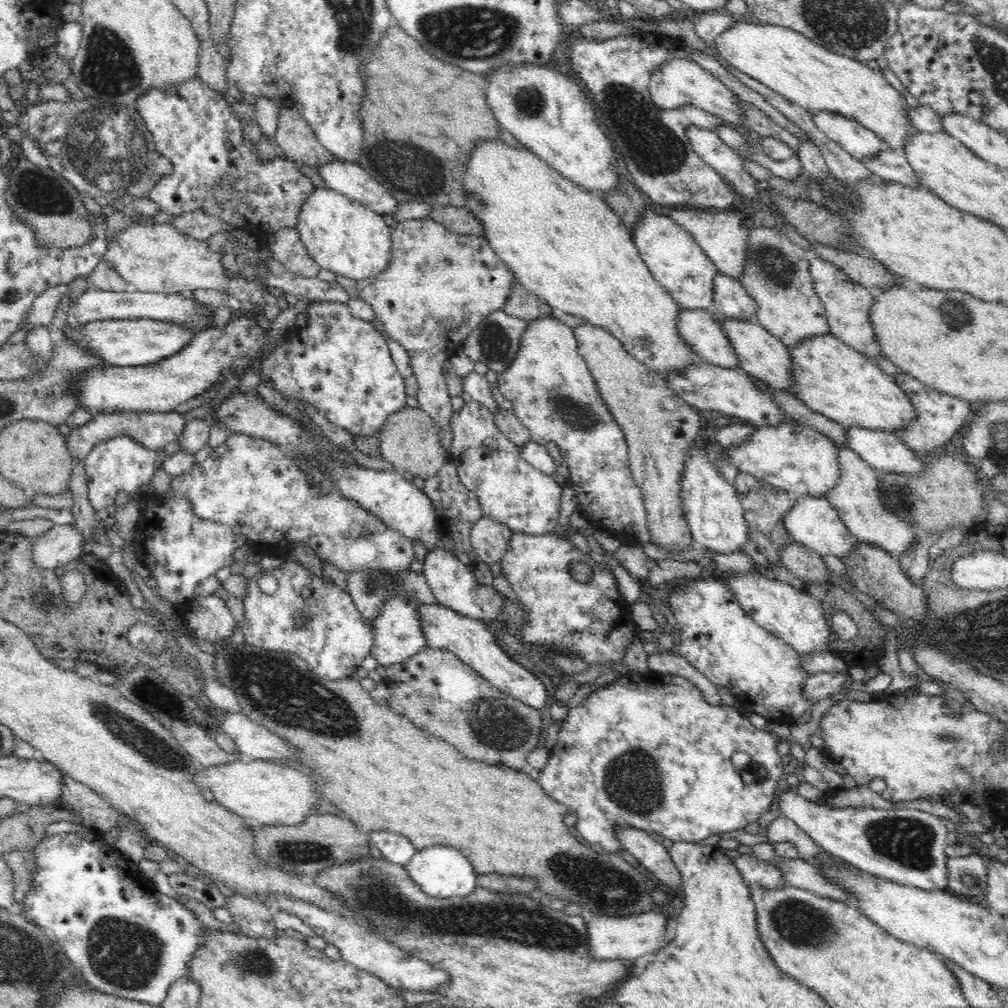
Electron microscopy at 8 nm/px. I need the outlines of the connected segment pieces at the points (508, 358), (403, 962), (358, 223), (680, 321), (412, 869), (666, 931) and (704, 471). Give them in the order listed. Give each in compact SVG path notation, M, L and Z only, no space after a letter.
M503 309L491 312L478 323L476 328L469 332L466 340L463 341L460 355L473 360L475 363L484 362L490 370L499 373L513 362L519 349L521 334L528 325L527 320L510 316L510 313L506 313Z
M272 893L269 899L266 897L263 900L263 903L269 907L273 915L286 912L286 914L297 916L306 926L312 928L316 936L324 938L327 944L333 944L338 948L344 960L377 976L394 989L429 993L435 992L439 986L445 985L450 980L445 970L438 970L425 960L404 952L376 932L366 931L364 927L355 923L352 917L344 918L335 914L334 911L327 912L316 903L309 903L292 895Z
M316 189L303 200L298 213L299 239L319 268L360 280L386 270L392 258L392 227L382 215L331 189Z
M682 309L677 316L677 331L694 351L694 360L704 360L724 368L738 368L739 360L716 319L707 309Z
M436 845L422 850L417 850L408 864L406 870L410 878L432 898L450 899L457 896L466 896L477 887L476 875L478 875L472 863L457 848L444 848Z
M656 910L639 912L634 916L624 916L624 918L585 913L584 919L589 955L596 960L634 961L646 954L656 954L671 941L672 924L666 920L662 912Z
M703 443L689 448L689 457L683 464L681 501L685 519L691 530L693 540L704 549L728 554L739 551L747 543L749 528L744 518L744 510L735 487L720 475L720 468L708 459Z

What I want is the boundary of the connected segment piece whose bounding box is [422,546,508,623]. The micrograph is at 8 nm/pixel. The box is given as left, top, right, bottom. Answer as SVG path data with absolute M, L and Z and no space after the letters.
M440 546L431 548L424 558L422 570L438 603L475 620L507 623L502 610L508 599L498 594L491 585L486 588L479 585L468 566L460 562L452 551Z

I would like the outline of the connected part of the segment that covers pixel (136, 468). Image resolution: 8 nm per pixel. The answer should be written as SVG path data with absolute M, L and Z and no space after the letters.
M116 436L96 444L85 458L88 498L92 508L98 512L99 508L114 504L116 494L122 489L128 494L136 492L139 486L148 482L155 470L156 450L144 448L129 436Z

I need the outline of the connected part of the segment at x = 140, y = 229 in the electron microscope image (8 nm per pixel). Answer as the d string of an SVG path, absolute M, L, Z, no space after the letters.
M129 223L112 238L110 244L107 244L107 252L103 257L117 272L117 277L133 284L140 292L179 293L182 290L212 288L228 292L241 302L254 305L264 303L264 289L260 286L248 282L239 274L231 279L224 275L222 258L221 251L212 250L206 241L201 242L179 233L172 223Z

